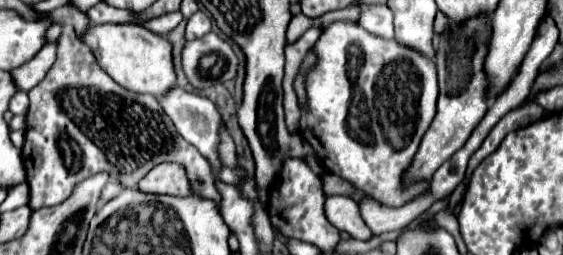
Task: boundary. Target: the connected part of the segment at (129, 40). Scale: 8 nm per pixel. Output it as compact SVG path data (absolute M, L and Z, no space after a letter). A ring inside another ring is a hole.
M136 24L92 26L84 42L88 42L88 46L94 50L100 66L104 66L104 70L108 70L108 74L126 90L162 98L168 94L168 90L176 86L172 44L164 36L154 34L144 26L136 26Z

